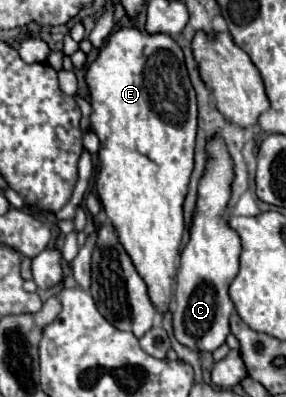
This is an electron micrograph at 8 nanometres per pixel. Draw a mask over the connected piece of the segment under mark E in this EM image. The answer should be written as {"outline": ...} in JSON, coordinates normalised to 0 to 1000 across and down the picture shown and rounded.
{"outline":[[[420,68],[371,98],[343,144],[301,169],[294,204],[308,214],[322,264],[315,310],[350,350],[350,431],[336,456],[343,496],[476,683],[510,708],[524,758],[559,783],[580,783],[601,758],[601,708],[643,592],[636,511],[678,426],[692,310],[685,234],[657,199],[643,134],[587,83],[524,88],[497,83],[483,68]]]}

